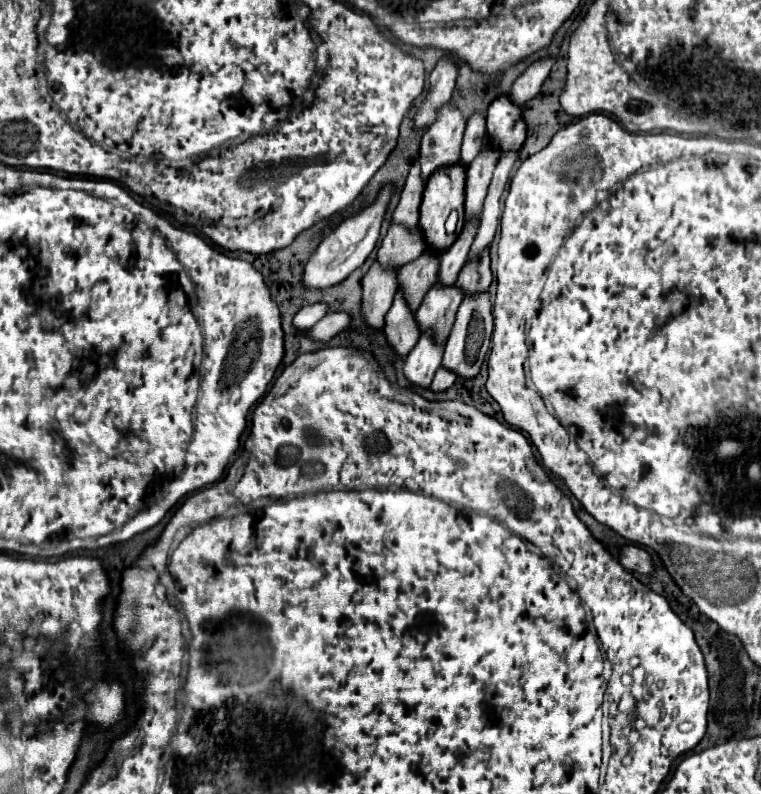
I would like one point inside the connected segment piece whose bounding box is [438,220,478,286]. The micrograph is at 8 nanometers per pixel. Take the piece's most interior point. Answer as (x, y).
(451, 263)

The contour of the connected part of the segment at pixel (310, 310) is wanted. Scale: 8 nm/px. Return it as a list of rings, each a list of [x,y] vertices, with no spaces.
[[[310,304],[298,310],[298,314],[292,320],[292,326],[296,330],[308,330],[312,328],[324,314],[328,314],[328,306],[326,304]]]

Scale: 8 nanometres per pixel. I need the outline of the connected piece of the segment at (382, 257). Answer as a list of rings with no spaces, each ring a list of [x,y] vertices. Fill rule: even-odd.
[[[392,224],[378,248],[378,262],[382,268],[402,268],[424,252],[420,232]]]

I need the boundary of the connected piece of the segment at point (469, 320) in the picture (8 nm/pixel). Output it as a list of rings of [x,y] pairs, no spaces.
[[[488,292],[474,296],[472,300],[462,300],[458,314],[456,314],[456,322],[454,328],[450,332],[450,338],[446,342],[444,348],[444,360],[442,366],[446,370],[450,370],[452,374],[456,374],[458,378],[476,378],[480,374],[480,366],[484,362],[486,352],[490,350],[490,336],[492,336],[492,304],[490,304],[490,296]]]

